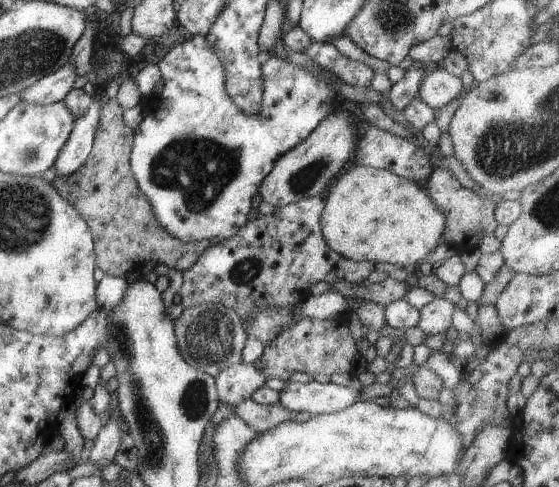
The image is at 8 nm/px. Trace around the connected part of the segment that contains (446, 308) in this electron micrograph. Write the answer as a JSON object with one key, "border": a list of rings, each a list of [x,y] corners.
{"border":[[[435,297],[420,309],[420,322],[417,327],[428,337],[444,333],[452,327],[452,315],[456,306],[446,298]]]}

